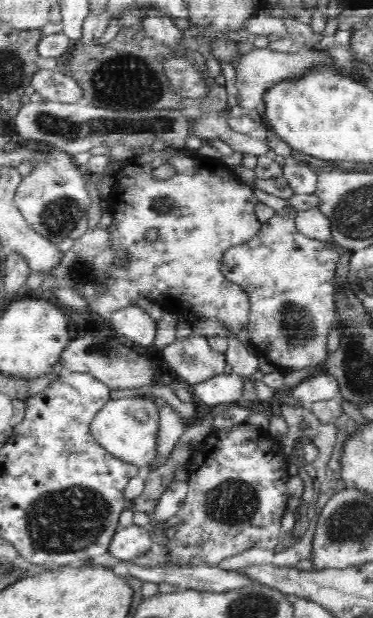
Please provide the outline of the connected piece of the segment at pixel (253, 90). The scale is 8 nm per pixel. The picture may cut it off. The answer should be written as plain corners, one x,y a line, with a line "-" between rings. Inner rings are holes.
269,46
254,47
252,51
247,51
243,55
239,54
239,57
232,62
232,66
235,68
235,83
233,83
235,87
231,93
234,93
237,97
241,109
249,111
250,114
254,113
254,109
259,107
259,101
267,88
272,87
277,81
305,72
305,67
309,67
311,63
317,63
318,60
333,62
325,52
321,51
294,54
292,52
276,51

